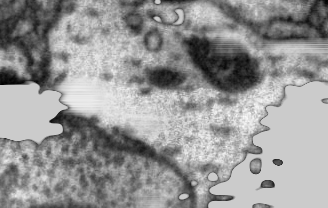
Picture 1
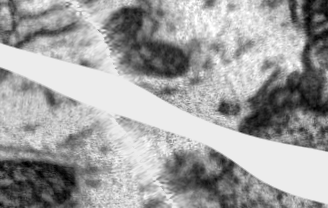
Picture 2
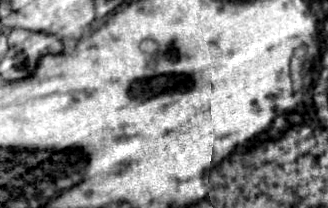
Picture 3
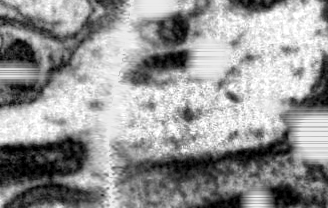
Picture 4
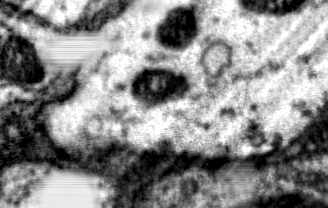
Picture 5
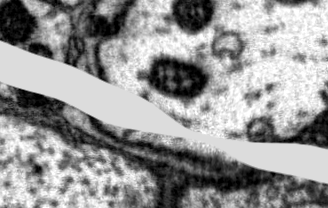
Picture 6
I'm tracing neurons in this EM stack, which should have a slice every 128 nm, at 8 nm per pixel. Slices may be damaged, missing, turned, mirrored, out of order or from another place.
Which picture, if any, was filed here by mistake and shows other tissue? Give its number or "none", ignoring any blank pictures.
none

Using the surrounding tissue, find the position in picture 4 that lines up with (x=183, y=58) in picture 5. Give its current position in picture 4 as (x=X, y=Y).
(x=184, y=50)

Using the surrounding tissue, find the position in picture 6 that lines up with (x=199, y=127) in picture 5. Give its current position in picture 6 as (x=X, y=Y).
(x=200, y=124)

